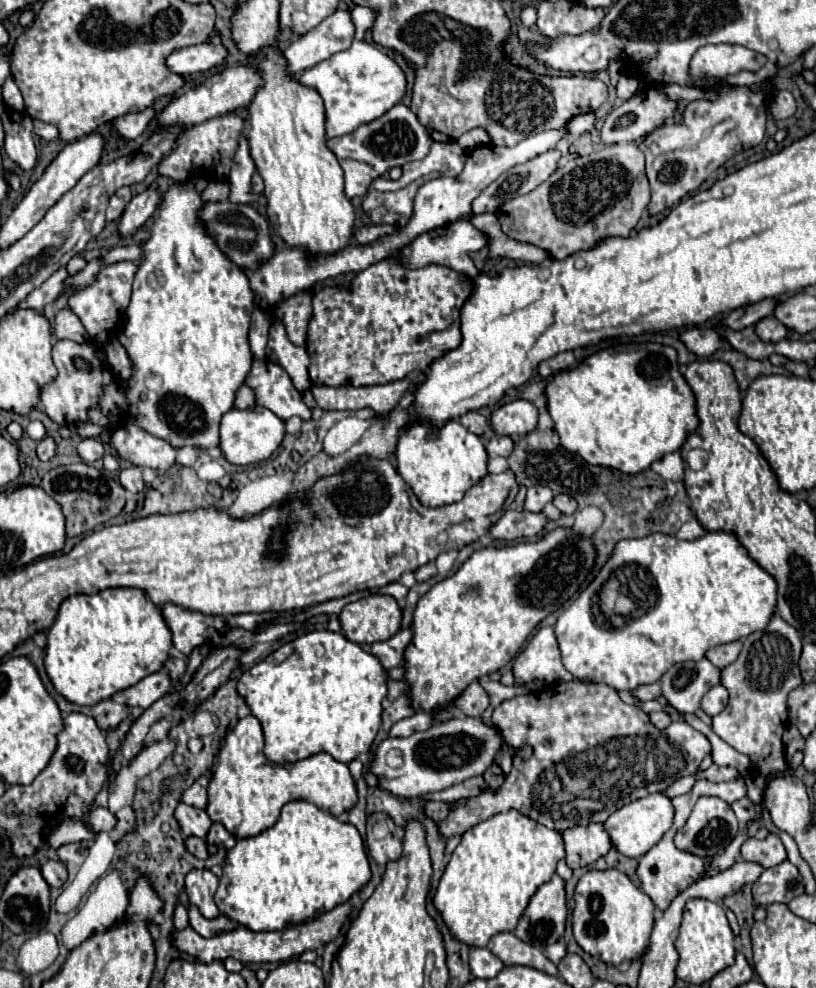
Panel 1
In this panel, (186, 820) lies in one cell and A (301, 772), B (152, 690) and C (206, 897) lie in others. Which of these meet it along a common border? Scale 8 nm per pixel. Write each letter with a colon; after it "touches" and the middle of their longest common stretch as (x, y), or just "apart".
A: touches (208, 815)
B: apart
C: apart

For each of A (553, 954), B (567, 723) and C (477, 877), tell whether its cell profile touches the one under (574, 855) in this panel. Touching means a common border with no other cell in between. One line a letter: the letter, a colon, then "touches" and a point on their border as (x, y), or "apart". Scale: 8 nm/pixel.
A: apart
B: touches (581, 825)
C: touches (563, 844)

